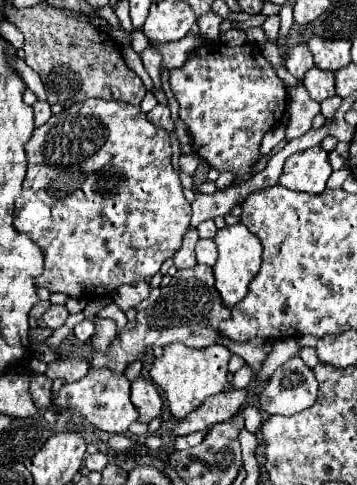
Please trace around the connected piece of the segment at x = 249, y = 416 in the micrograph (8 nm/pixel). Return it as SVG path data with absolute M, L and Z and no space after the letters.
M247 406L247 408L241 410L241 416L245 418L245 428L255 434L259 430L259 426L261 426L261 420L263 420L261 410L257 406Z

